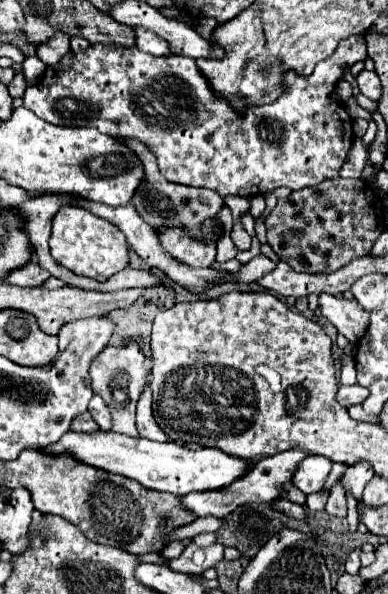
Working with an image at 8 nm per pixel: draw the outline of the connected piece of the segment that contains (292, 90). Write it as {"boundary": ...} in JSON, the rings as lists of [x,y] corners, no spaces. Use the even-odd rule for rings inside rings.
{"boundary":[[[349,37],[339,43],[331,57],[319,61],[309,77],[285,75],[285,93],[273,105],[249,107],[245,115],[237,115],[225,99],[211,95],[205,77],[189,57],[169,55],[155,57],[119,43],[95,43],[83,51],[69,51],[57,65],[47,67],[41,79],[25,91],[23,105],[39,119],[61,127],[95,127],[111,137],[141,139],[157,155],[165,179],[191,187],[205,187],[223,197],[255,197],[279,187],[293,191],[319,185],[325,179],[339,175],[343,161],[353,145],[353,121],[345,105],[333,97],[337,83],[343,79],[343,69],[353,67],[367,57],[365,41]]]}

